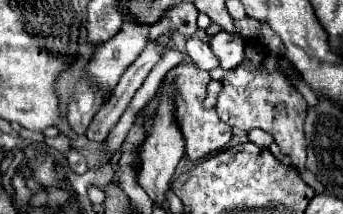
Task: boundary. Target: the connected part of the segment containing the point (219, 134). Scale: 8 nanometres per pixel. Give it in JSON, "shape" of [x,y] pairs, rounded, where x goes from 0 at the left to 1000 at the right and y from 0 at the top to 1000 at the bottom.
{"shape":[[[557,290],[545,299],[522,299],[510,308],[475,374],[475,393],[504,393],[510,402],[510,486],[516,486],[516,579],[539,636],[539,701],[545,701],[545,738],[563,757],[580,757],[650,692],[662,692],[668,654],[673,654],[673,589],[650,579],[650,561],[638,561],[627,505],[603,505],[592,486],[598,449],[603,449],[603,383],[609,383],[609,336],[592,336],[580,318],[569,318]]]}

